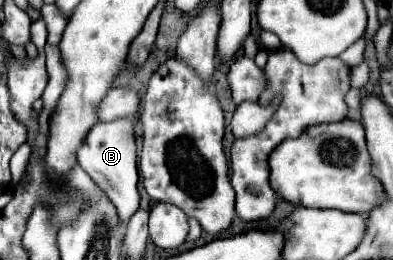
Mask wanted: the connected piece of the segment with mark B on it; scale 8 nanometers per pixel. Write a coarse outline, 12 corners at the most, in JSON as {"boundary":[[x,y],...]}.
{"boundary":[[97,122],[79,166],[123,224],[139,208],[133,122]]}

